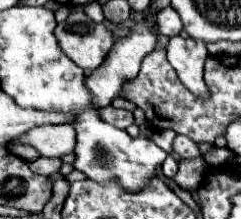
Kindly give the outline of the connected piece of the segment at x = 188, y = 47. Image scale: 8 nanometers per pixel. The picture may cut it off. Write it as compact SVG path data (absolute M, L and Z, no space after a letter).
M179 35L169 39L167 59L177 71L179 79L187 89L191 89L197 97L207 95L207 87L203 83L203 63L207 59L207 47L197 39L183 39Z

